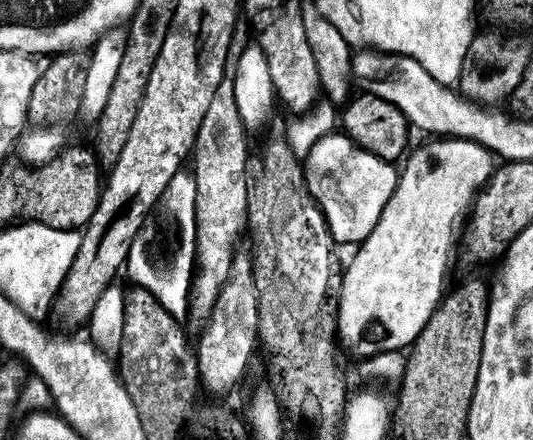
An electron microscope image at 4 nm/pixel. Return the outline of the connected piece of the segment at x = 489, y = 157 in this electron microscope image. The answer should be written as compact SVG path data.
M438 139L410 153L411 161L407 169L402 169L399 185L381 214L381 222L377 222L369 238L358 245L359 253L343 276L343 289L340 292L338 289L337 340L355 356L374 358L384 349L410 349L423 333L445 295L443 275L447 272L447 258L455 238L455 222L462 214L463 207L465 212L469 202L476 199L477 193L497 171L496 157L476 140Z

